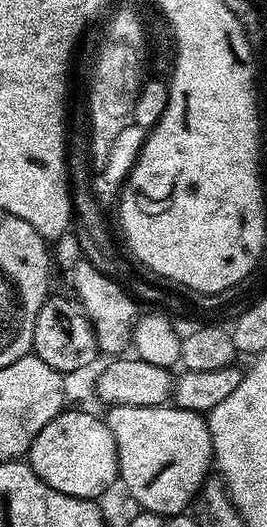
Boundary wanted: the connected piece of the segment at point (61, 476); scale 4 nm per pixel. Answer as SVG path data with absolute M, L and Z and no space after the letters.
M65 409L32 441L30 465L50 488L75 498L99 499L99 494L118 478L116 441L103 417Z

